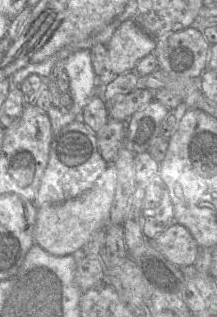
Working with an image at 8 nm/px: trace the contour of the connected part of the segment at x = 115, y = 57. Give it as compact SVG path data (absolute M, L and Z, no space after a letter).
M133 19L124 21L106 44L108 70L113 74L135 71L137 63L153 53L156 38L144 31Z

